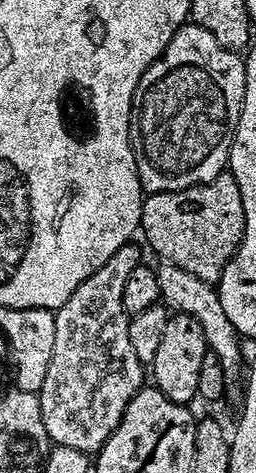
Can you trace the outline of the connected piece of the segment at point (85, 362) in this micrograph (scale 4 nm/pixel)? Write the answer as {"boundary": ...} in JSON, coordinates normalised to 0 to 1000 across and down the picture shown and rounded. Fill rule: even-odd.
{"boundary":[[[527,514],[477,518],[273,630],[238,651],[215,653],[219,687],[211,689],[211,748],[195,757],[195,782],[180,782],[180,808],[152,825],[164,892],[180,892],[180,918],[191,932],[219,943],[273,943],[348,960],[391,953],[422,932],[430,918],[461,901],[492,858],[523,833],[566,818],[570,778],[551,770],[523,732],[508,732],[504,664],[477,647],[477,613],[492,613],[492,588],[555,554]]]}

